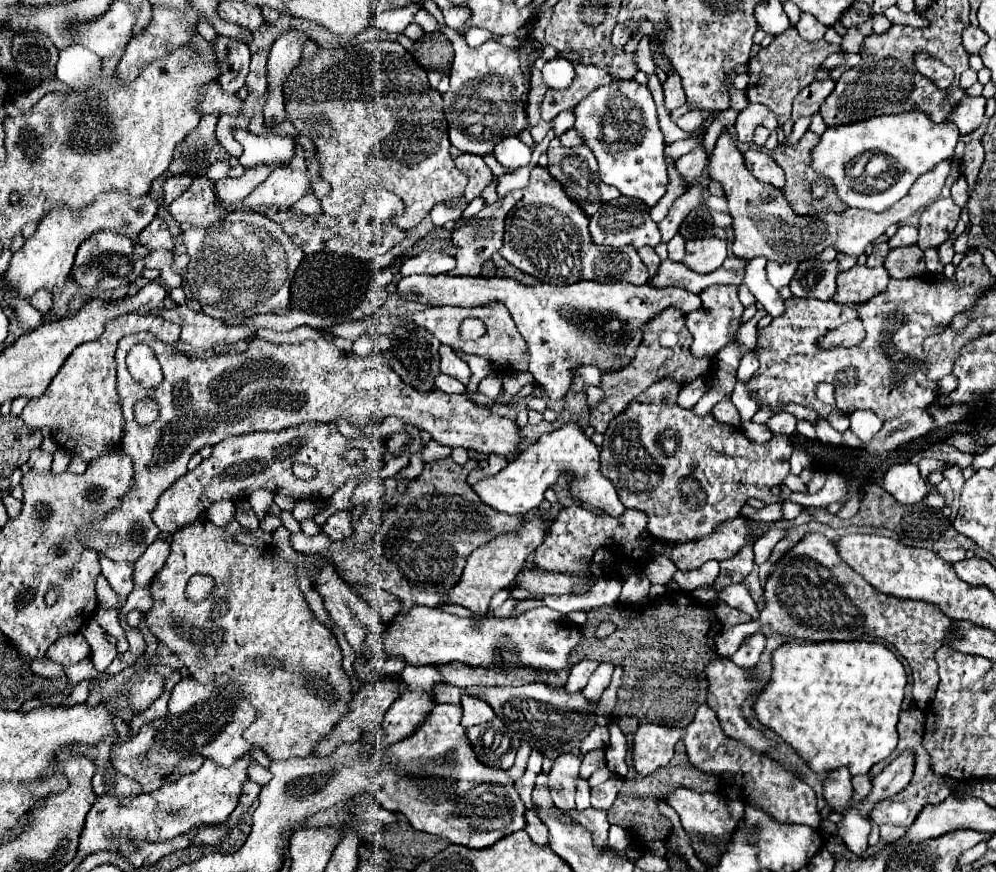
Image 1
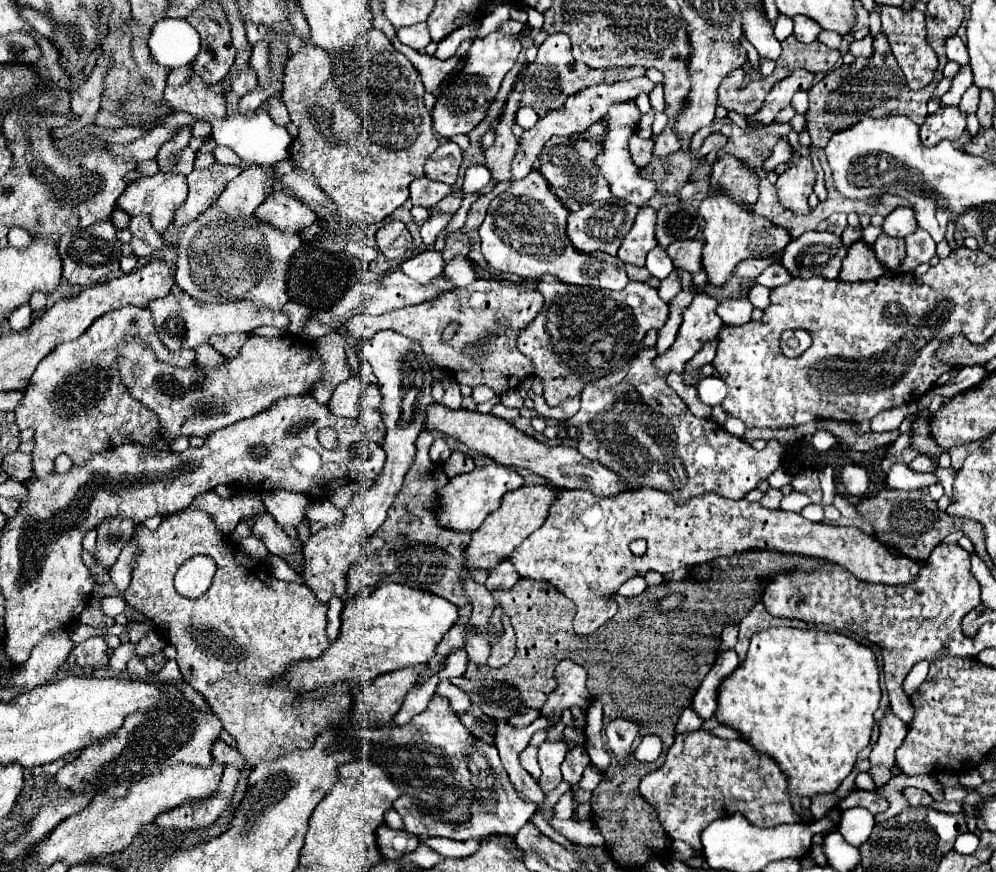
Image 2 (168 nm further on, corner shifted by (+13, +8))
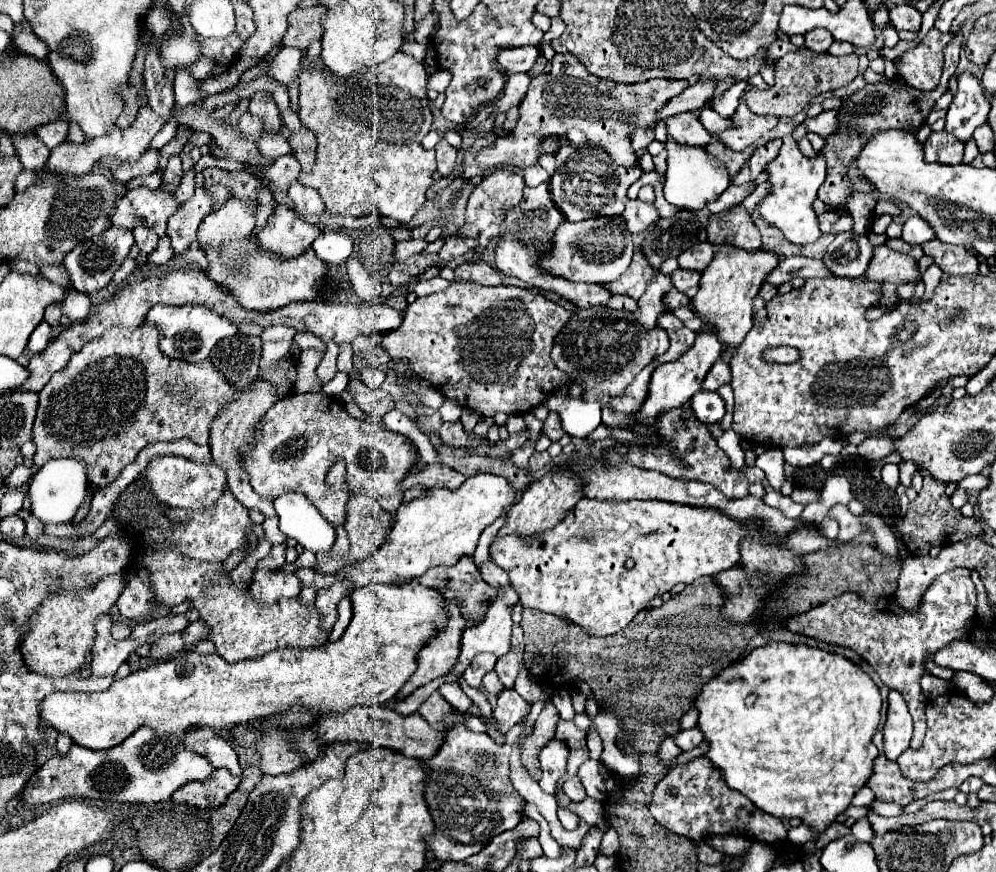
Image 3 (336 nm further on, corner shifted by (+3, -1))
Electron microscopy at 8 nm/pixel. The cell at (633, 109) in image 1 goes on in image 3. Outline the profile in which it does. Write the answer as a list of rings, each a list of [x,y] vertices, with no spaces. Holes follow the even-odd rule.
[[[637,198],[637,200],[627,202],[627,208],[623,210],[621,218],[625,220],[625,226],[631,234],[641,234],[655,224],[659,214],[657,214],[653,204],[647,204],[647,202]]]

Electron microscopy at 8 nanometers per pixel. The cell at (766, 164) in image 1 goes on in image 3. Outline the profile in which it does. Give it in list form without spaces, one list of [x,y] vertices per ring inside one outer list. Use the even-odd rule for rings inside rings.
[[[735,206],[723,214],[709,218],[707,240],[715,246],[735,246],[741,250],[759,250],[761,238],[743,206]]]

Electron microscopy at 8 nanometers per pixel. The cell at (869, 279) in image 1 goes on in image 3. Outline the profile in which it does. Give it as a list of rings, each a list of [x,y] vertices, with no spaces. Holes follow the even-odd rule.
[[[877,246],[873,260],[869,262],[869,268],[865,276],[871,282],[885,284],[905,284],[905,282],[919,282],[921,274],[917,270],[917,260],[905,254],[899,254],[887,246]]]

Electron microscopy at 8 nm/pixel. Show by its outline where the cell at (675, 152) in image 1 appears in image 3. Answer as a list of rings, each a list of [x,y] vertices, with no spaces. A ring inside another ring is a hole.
[[[555,54],[551,62],[547,62],[545,70],[531,80],[529,90],[525,94],[525,98],[519,104],[519,122],[517,126],[507,134],[497,138],[493,144],[485,146],[479,150],[475,164],[487,172],[487,170],[499,170],[499,168],[527,168],[533,166],[537,162],[537,144],[543,136],[563,136],[567,128],[579,128],[585,132],[587,136],[587,144],[591,146],[601,146],[617,164],[621,166],[635,166],[629,162],[635,162],[637,156],[635,154],[623,154],[623,140],[631,138],[631,130],[635,126],[641,128],[655,128],[657,126],[657,118],[655,114],[663,108],[663,104],[667,104],[671,98],[675,98],[677,94],[681,94],[685,88],[689,86],[687,80],[667,80],[667,78],[655,78],[655,80],[647,80],[641,84],[617,84],[613,80],[603,80],[597,78],[593,74],[587,72],[587,68],[571,54]]]

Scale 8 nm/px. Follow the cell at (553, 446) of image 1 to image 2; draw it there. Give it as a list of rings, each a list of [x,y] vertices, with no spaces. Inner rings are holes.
[[[497,463],[475,467],[469,473],[461,473],[453,477],[439,493],[439,523],[443,527],[455,529],[455,531],[475,531],[483,519],[493,513],[501,505],[501,497],[509,491],[515,491],[523,485],[523,477],[513,467],[501,467]]]

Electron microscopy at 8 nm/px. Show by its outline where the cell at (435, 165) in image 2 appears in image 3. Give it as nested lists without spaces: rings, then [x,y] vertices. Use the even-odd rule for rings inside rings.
[[[441,138],[439,144],[435,146],[435,154],[437,154],[437,172],[441,174],[441,178],[447,178],[455,166],[457,150],[445,138]]]

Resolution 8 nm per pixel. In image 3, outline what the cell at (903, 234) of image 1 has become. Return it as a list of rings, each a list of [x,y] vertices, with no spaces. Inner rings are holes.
[[[919,214],[909,216],[903,224],[903,240],[909,244],[923,244],[933,238],[935,232],[931,230],[931,226],[927,226],[927,222],[923,222],[923,218],[919,218]]]

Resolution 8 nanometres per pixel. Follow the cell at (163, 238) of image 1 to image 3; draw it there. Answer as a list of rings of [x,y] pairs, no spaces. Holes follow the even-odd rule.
[[[139,226],[139,228],[133,230],[133,236],[135,236],[135,244],[139,246],[139,250],[143,254],[151,254],[157,248],[159,236],[153,230],[147,230],[145,226]]]

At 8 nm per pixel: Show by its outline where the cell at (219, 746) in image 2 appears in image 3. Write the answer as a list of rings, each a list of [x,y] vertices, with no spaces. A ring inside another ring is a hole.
[[[199,728],[185,734],[183,744],[189,750],[195,750],[197,754],[207,756],[207,760],[215,768],[227,768],[233,776],[241,776],[241,766],[237,760],[237,754],[227,738],[213,732],[211,728]]]

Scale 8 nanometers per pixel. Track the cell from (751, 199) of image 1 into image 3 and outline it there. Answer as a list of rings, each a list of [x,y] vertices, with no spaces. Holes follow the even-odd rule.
[[[719,246],[717,254],[701,276],[699,292],[691,298],[691,310],[703,320],[699,332],[713,330],[723,346],[723,350],[735,350],[739,342],[747,336],[753,326],[753,298],[757,296],[765,276],[779,264],[779,256],[773,252],[745,252],[733,246]]]

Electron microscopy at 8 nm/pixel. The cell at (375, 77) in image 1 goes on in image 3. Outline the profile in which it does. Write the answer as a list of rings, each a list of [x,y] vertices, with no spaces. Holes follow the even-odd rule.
[[[397,52],[383,64],[369,70],[365,76],[339,78],[319,68],[309,68],[299,76],[299,118],[317,136],[317,160],[311,172],[301,174],[299,182],[319,190],[327,212],[337,216],[363,216],[379,212],[381,216],[395,218],[399,222],[411,222],[417,210],[425,202],[425,190],[433,184],[435,150],[423,150],[421,140],[431,130],[431,110],[427,106],[427,72],[407,52]]]

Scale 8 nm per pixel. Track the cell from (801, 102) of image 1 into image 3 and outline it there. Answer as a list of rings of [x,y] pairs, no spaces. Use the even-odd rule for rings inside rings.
[[[743,102],[737,106],[735,114],[729,120],[731,120],[731,126],[725,132],[711,134],[711,140],[719,140],[731,150],[747,148],[759,136],[763,136],[765,132],[769,132],[771,128],[777,126],[777,118],[775,116],[751,114],[749,108]]]

